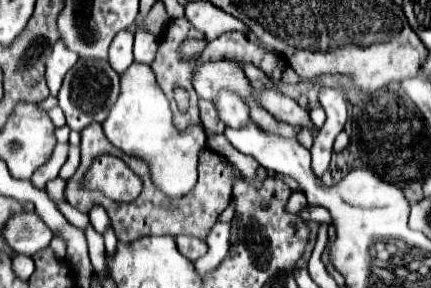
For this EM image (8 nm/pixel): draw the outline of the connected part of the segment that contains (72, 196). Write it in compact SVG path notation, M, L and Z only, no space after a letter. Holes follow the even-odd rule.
M93 122L89 124L83 132L81 132L81 164L77 168L77 172L67 180L65 186L65 200L75 206L77 210L89 214L89 210L99 204L107 210L111 222L113 222L113 230L117 234L119 242L133 242L141 236L161 236L161 234L169 234L169 236L179 236L179 234L193 234L201 240L207 238L207 232L211 232L211 228L215 226L215 220L219 220L219 216L223 214L223 210L229 206L231 202L231 188L237 180L235 170L215 152L211 152L209 148L205 148L199 154L199 180L195 184L195 188L179 198L171 198L163 192L159 192L159 188L155 188L153 180L151 180L151 172L149 172L149 164L141 158L129 156L125 152L121 152L119 148L115 148L103 134L101 124ZM99 154L113 154L119 156L143 182L145 182L145 196L139 196L137 200L133 200L131 204L115 204L113 200L105 200L103 196L79 196L79 180L83 178L83 174L87 172L87 168L91 166L93 158Z

